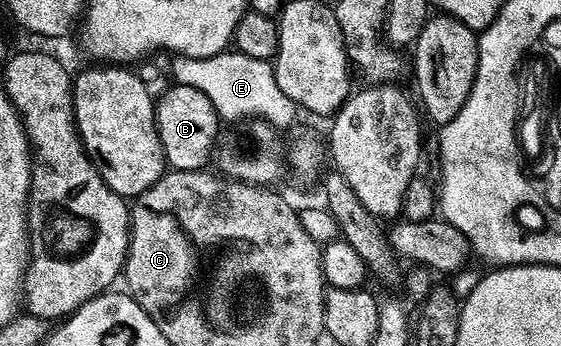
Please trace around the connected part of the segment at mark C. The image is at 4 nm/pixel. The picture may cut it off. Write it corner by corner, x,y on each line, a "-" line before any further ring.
137,203
136,206
134,204
130,212
130,248
127,250
127,259
124,263
123,279
124,281
126,279
128,290
131,293
134,291
145,293
145,295
131,295
145,311
148,311
148,309
161,309
161,307
177,301
179,295
189,285
189,279
191,279
193,267
195,267
195,254
199,249
172,212
149,209
148,206
142,203

